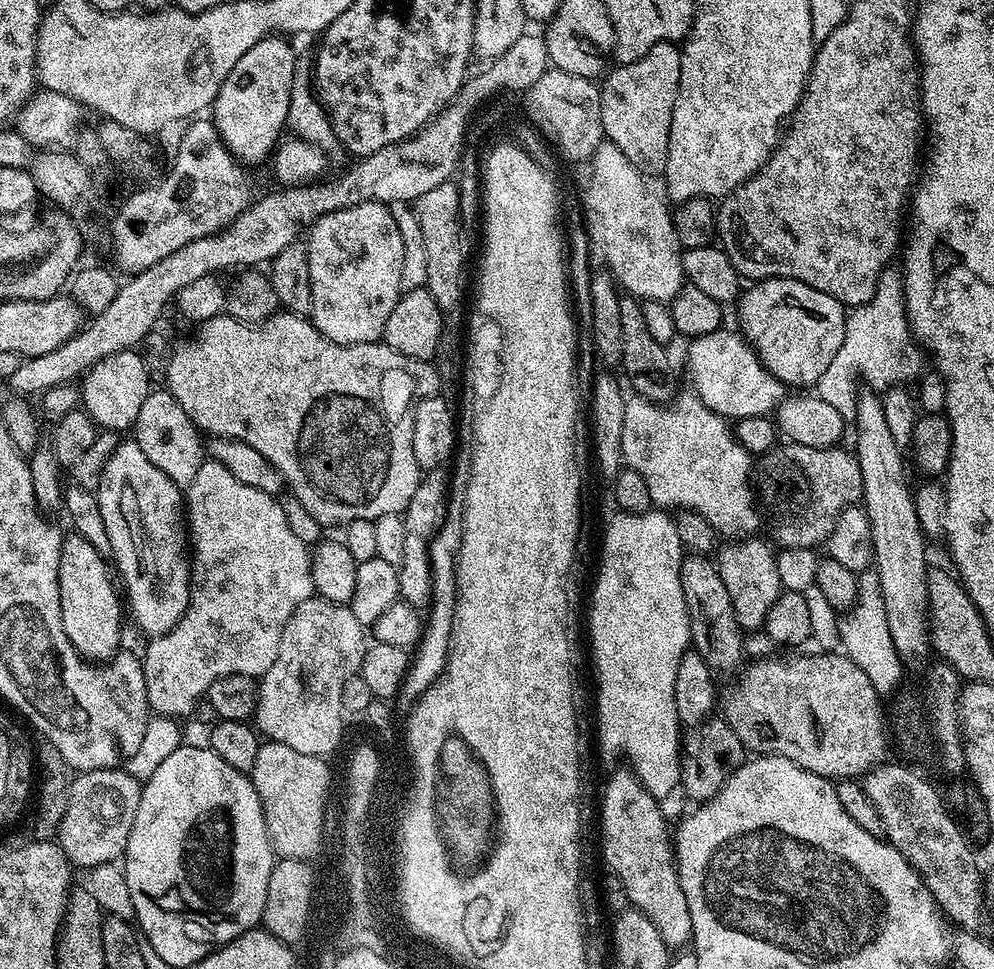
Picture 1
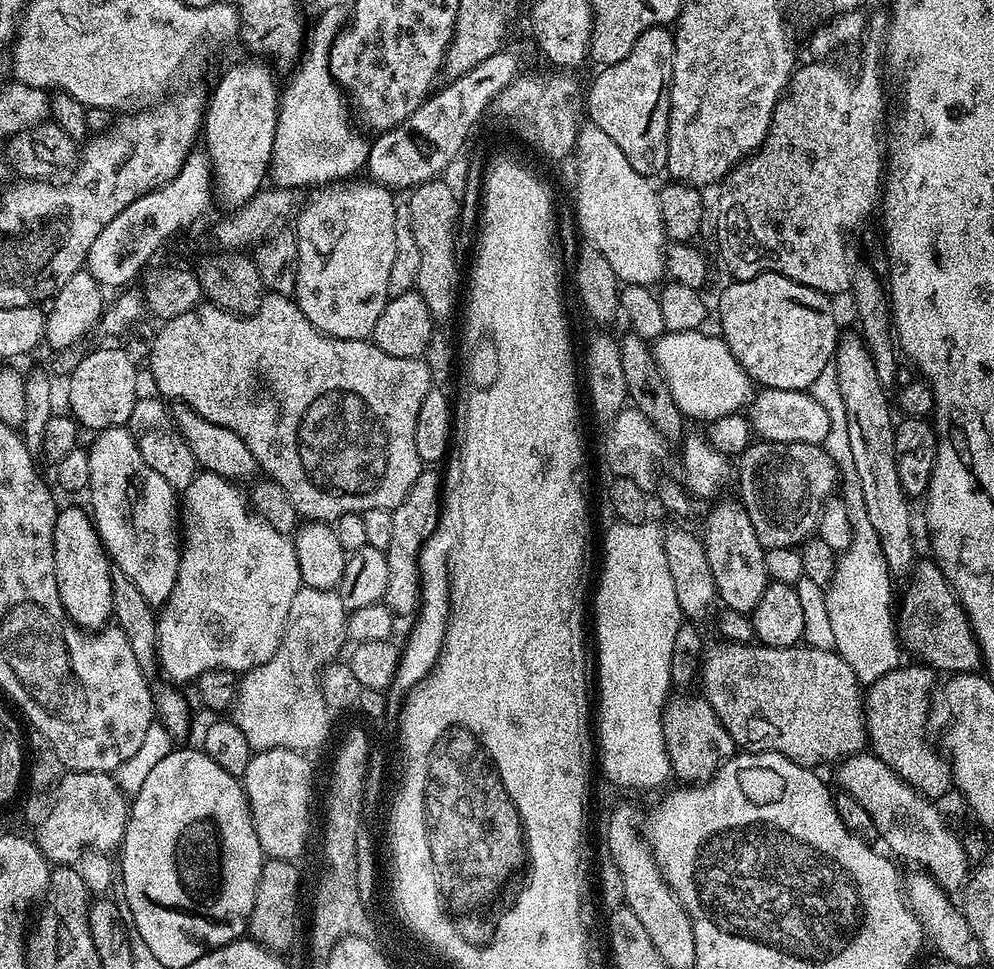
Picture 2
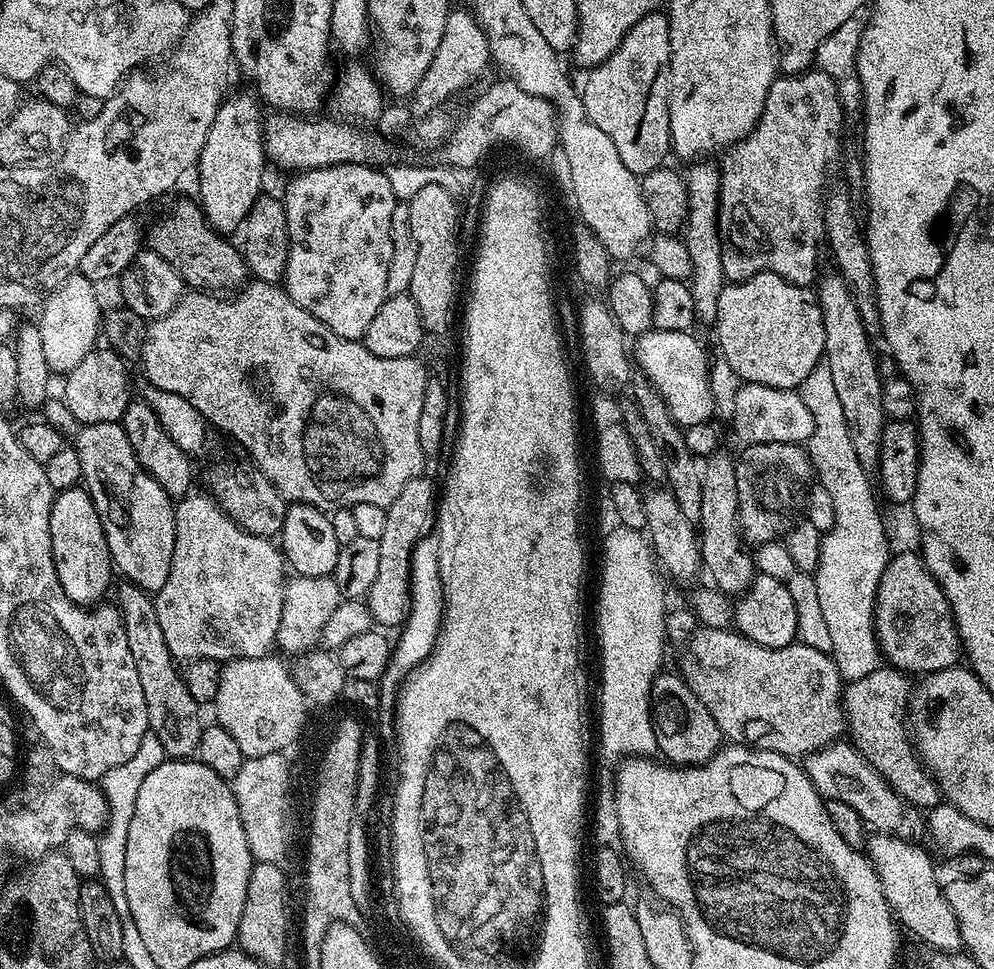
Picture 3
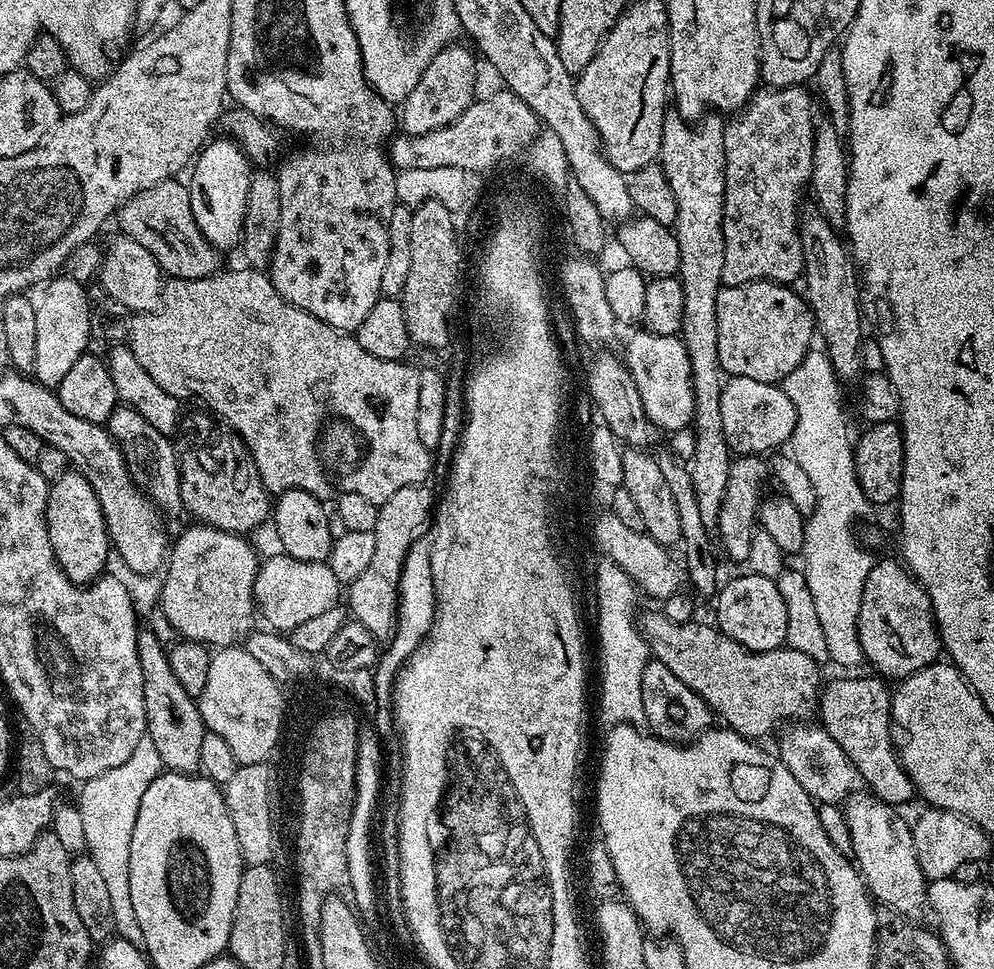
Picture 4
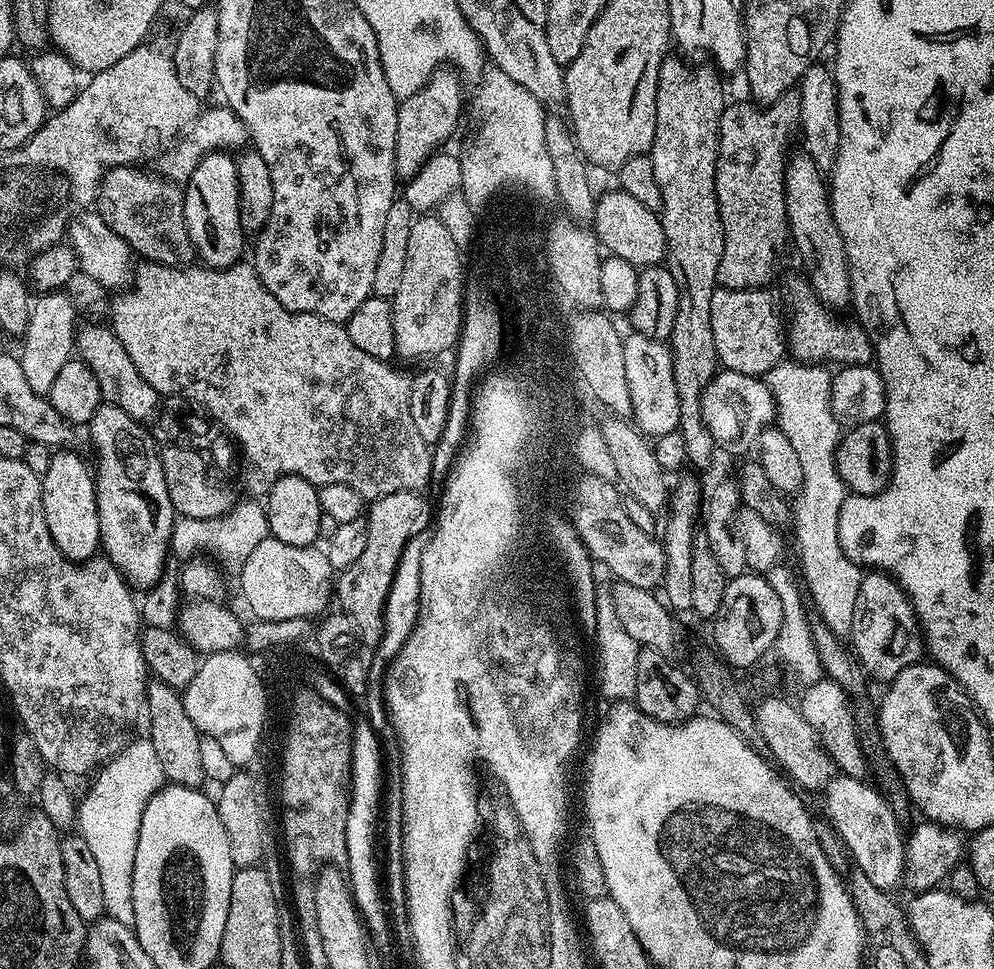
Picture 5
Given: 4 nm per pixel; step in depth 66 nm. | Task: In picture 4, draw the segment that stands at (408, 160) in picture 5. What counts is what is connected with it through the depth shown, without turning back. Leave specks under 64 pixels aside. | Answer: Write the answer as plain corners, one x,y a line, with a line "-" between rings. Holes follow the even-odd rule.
460,42
446,45
426,66
422,78
410,90
410,94
399,105
398,124
403,135
417,136
435,128
454,122
477,99
476,60
478,56
471,47
463,48
-
469,48
469,49
468,49

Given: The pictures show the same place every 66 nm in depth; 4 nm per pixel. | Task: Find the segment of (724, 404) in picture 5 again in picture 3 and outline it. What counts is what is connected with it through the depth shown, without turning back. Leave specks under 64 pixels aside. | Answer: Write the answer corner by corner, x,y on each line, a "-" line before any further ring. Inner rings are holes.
741,383
732,400
732,424
745,445
782,442
803,445
814,434
814,414
806,410
799,391

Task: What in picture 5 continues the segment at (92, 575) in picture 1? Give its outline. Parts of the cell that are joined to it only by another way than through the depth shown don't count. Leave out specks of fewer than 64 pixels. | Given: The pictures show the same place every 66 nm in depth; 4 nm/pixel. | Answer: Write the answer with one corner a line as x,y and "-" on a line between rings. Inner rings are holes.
72,450
53,451
50,467
40,481
42,486
42,514
54,538
54,546
66,560
83,562
101,551
100,527
98,526
98,502
93,469

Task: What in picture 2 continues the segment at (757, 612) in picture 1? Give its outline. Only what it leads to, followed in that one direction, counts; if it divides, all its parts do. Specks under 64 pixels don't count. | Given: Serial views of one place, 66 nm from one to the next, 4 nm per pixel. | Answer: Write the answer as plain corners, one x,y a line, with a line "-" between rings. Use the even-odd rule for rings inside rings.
739,499
719,500
709,510
702,531
706,562
710,562
710,574
714,574
719,603
730,610
751,614
770,582
764,557
766,550
758,542
758,534
754,534
754,526
750,526
750,518

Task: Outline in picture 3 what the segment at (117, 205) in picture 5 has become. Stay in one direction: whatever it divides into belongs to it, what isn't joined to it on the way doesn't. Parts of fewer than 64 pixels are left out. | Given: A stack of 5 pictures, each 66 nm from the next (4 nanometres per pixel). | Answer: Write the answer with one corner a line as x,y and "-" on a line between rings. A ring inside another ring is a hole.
195,199
180,200
152,229
147,229
146,244
156,252
186,281
187,287
213,294
232,294
244,287
250,273
243,251
231,244
216,229
208,225
204,211

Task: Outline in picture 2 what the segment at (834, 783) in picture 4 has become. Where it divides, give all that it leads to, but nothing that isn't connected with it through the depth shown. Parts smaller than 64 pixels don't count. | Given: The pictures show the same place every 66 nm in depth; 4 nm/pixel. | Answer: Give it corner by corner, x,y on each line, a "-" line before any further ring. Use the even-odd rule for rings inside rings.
868,750
856,752
854,755
839,761
835,765
834,771
836,771
836,780
840,783
838,785
839,791
850,794
850,798
857,799
865,807
866,814
870,814
870,818
874,821
877,837
881,841
884,839
885,846
889,848
887,851
893,857
901,856
902,859
916,864
912,866
933,876
936,879
936,885
946,893
956,894
963,889
970,879
966,845
959,835
955,836
948,829
943,814
936,809
939,807
933,801
928,800
918,790
911,788
898,774
894,774
894,770
890,766
886,766
886,762
882,762
882,758
873,756

